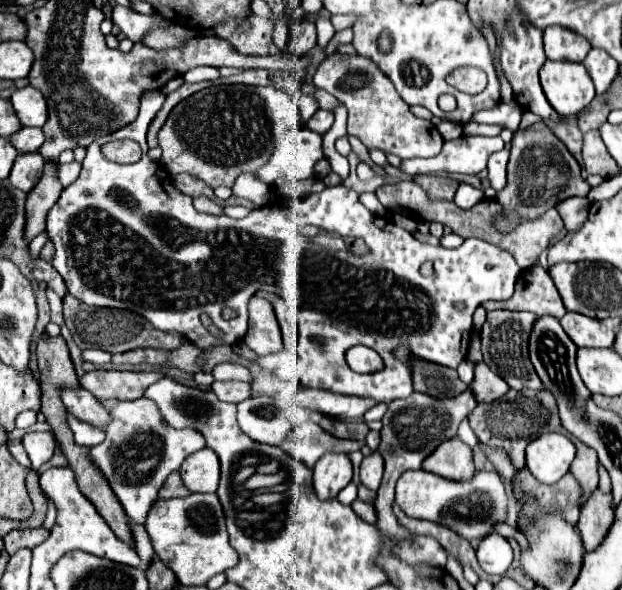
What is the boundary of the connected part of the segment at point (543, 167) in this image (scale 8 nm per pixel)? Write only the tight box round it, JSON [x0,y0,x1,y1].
[496,123,590,231]

